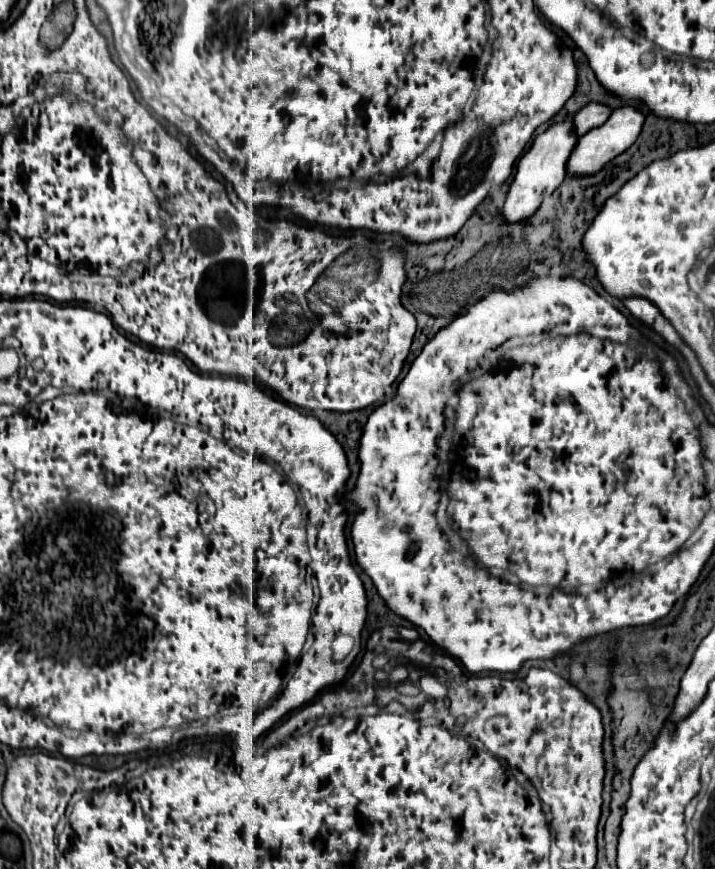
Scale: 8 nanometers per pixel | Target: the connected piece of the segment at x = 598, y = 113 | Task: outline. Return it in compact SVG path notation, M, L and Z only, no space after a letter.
M588 103L582 111L578 111L572 119L572 125L574 125L574 135L576 137L582 137L584 133L588 133L590 129L602 125L608 117L610 117L610 109L606 105L600 105L600 103Z

